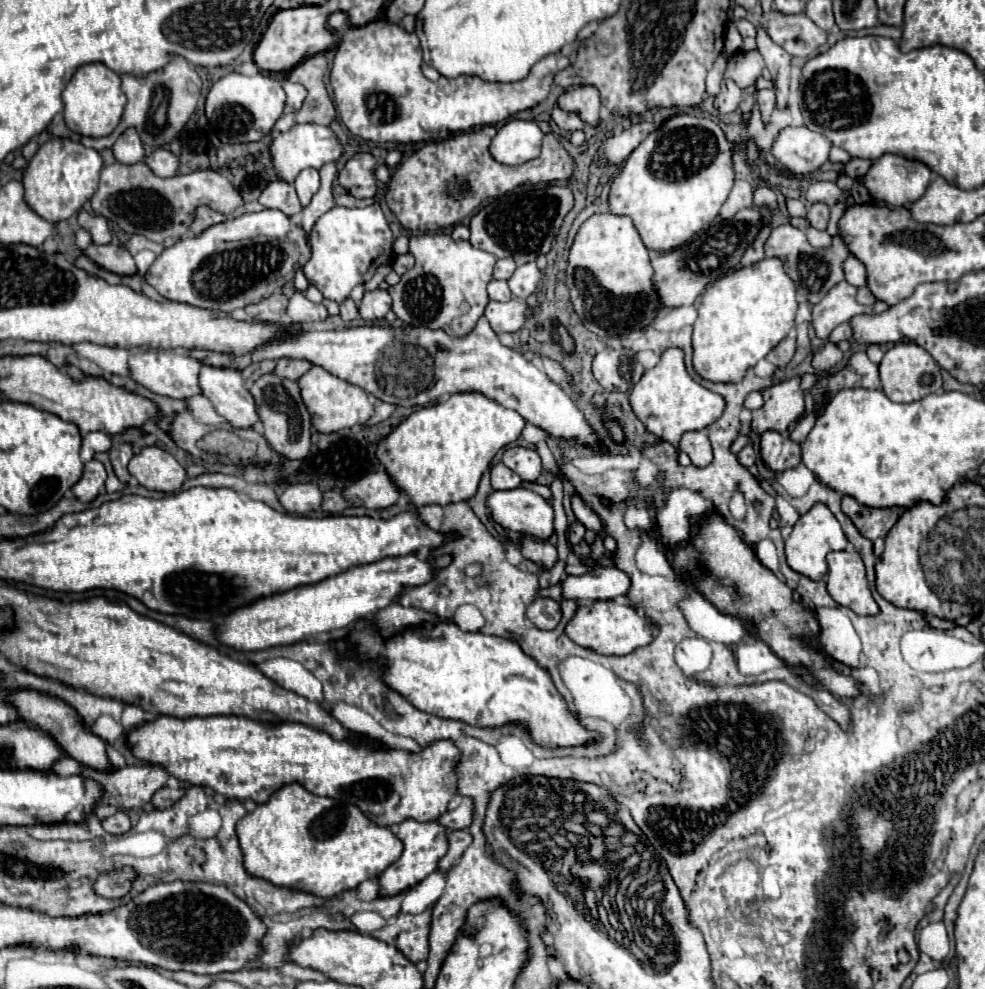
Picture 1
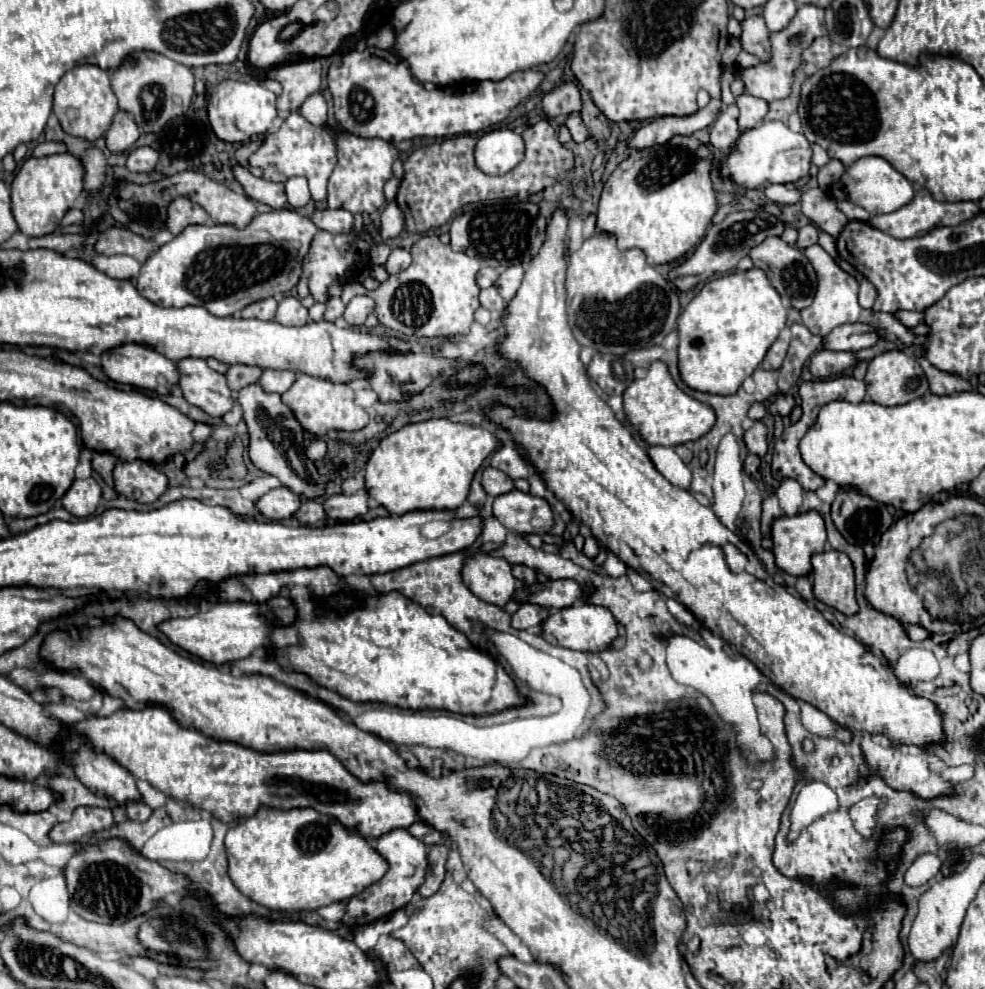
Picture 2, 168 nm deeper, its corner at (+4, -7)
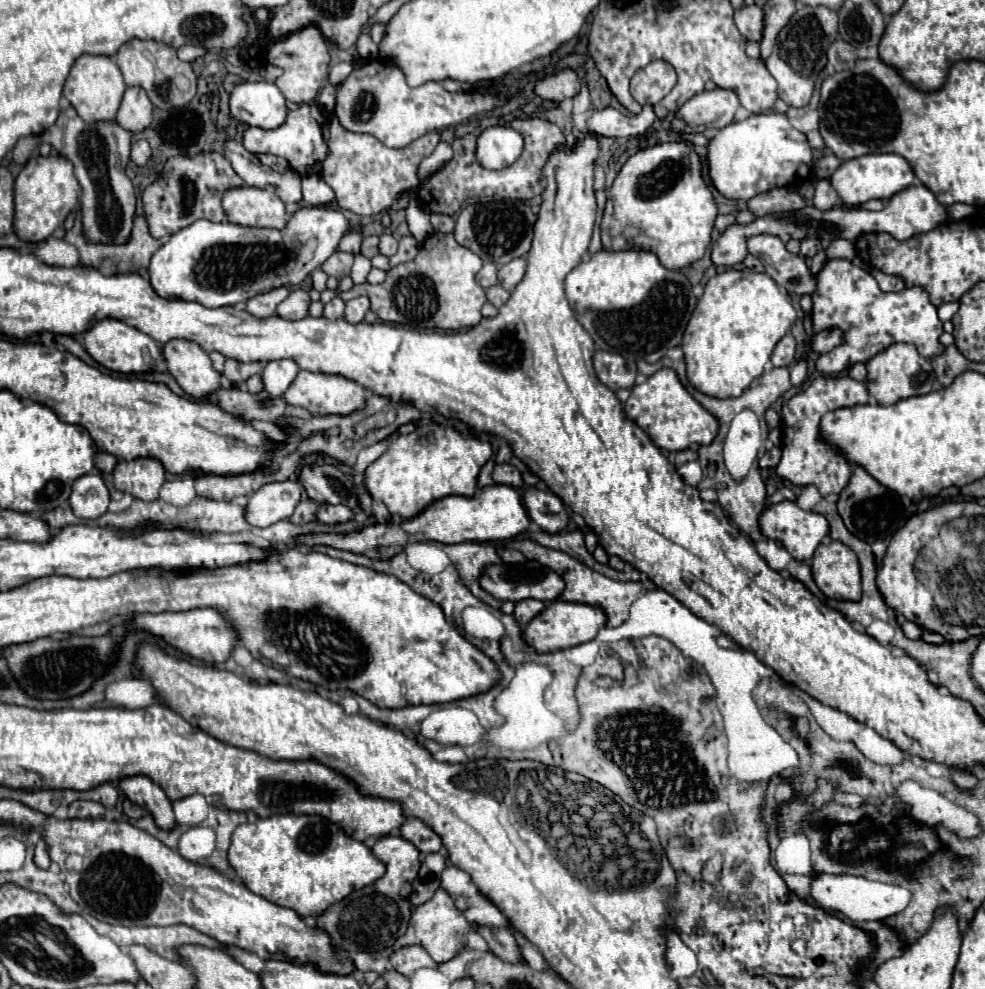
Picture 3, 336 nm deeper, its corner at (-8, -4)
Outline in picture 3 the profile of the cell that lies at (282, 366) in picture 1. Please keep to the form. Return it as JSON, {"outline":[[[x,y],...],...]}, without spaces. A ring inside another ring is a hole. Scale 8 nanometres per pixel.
{"outline":[[[274,360],[264,366],[262,382],[264,390],[272,396],[282,396],[286,388],[292,384],[292,380],[298,374],[298,366],[294,360]]]}

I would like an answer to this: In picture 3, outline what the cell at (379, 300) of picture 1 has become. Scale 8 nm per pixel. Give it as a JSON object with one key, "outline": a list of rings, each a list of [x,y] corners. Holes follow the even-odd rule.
{"outline":[[[358,296],[346,302],[346,310],[344,310],[344,318],[350,324],[360,324],[364,320],[364,314],[370,310],[370,300],[366,296]]]}

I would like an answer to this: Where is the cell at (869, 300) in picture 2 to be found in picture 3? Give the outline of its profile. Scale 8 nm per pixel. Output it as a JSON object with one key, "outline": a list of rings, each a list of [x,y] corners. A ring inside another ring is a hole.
{"outline":[[[872,270],[870,272],[874,278],[876,278],[876,282],[878,282],[878,286],[884,290],[884,292],[900,292],[902,288],[904,288],[904,278],[902,276],[894,276],[894,274],[884,274],[884,272],[880,272],[880,270]]]}

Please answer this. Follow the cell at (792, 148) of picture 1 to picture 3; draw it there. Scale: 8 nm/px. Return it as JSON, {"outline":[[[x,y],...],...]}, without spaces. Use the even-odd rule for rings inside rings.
{"outline":[[[752,114],[746,120],[720,128],[708,140],[708,176],[714,188],[730,200],[750,200],[778,186],[798,186],[810,178],[812,150],[786,114]]]}

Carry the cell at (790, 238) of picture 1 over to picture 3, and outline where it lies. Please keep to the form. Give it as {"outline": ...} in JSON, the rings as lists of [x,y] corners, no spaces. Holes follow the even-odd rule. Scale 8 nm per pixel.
{"outline":[[[750,236],[746,240],[748,244],[748,252],[752,256],[756,256],[762,264],[764,264],[764,270],[766,274],[784,290],[788,290],[790,294],[812,294],[816,290],[816,278],[812,276],[810,268],[806,266],[804,258],[798,256],[798,254],[790,254],[784,246],[784,242],[776,236]]]}

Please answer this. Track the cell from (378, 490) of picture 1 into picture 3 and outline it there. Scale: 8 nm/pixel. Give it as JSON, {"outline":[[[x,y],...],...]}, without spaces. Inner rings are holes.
{"outline":[[[318,504],[318,508],[316,508],[316,520],[322,524],[342,524],[352,518],[354,518],[354,512],[342,504],[338,504],[338,506]]]}

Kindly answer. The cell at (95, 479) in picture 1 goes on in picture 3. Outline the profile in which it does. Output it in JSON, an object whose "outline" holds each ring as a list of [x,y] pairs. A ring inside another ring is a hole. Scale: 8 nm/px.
{"outline":[[[84,474],[74,482],[70,494],[70,508],[78,518],[100,518],[108,510],[110,494],[100,476]]]}

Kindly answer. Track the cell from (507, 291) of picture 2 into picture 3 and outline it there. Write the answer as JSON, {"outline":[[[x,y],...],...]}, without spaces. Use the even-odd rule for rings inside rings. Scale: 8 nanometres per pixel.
{"outline":[[[524,258],[512,260],[498,268],[498,280],[508,292],[512,292],[516,288],[516,284],[524,278],[524,272],[526,272],[526,260]]]}

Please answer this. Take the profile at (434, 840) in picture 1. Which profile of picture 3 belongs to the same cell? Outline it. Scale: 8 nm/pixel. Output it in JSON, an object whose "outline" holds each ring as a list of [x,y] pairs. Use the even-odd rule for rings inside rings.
{"outline":[[[384,836],[378,838],[372,846],[372,854],[386,866],[386,874],[376,880],[374,892],[352,892],[346,900],[332,904],[324,914],[316,918],[316,928],[324,930],[332,946],[342,952],[382,952],[390,948],[396,938],[400,938],[410,920],[412,906],[408,902],[410,896],[410,882],[416,878],[420,860],[418,850],[400,836]]]}

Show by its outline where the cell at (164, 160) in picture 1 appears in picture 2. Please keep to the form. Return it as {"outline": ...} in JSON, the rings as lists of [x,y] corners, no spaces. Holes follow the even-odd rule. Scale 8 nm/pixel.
{"outline":[[[138,147],[128,153],[126,167],[134,173],[152,173],[156,169],[158,161],[160,161],[158,151],[154,151],[152,147]]]}

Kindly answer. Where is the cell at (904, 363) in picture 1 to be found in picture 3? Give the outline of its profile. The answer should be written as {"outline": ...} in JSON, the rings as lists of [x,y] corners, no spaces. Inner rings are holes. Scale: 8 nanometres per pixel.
{"outline":[[[896,342],[892,346],[888,346],[884,352],[876,354],[872,360],[866,362],[866,370],[868,370],[866,388],[868,388],[870,396],[874,396],[876,402],[882,406],[894,404],[898,400],[904,400],[910,396],[928,394],[928,392],[932,392],[932,386],[936,380],[932,364],[916,352],[914,344]]]}

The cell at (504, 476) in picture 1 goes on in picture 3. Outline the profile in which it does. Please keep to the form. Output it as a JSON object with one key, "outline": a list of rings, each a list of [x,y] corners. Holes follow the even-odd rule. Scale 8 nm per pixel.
{"outline":[[[496,464],[494,472],[492,472],[492,478],[494,478],[496,484],[508,484],[508,486],[514,486],[514,488],[524,486],[518,468],[514,468],[512,464]]]}

